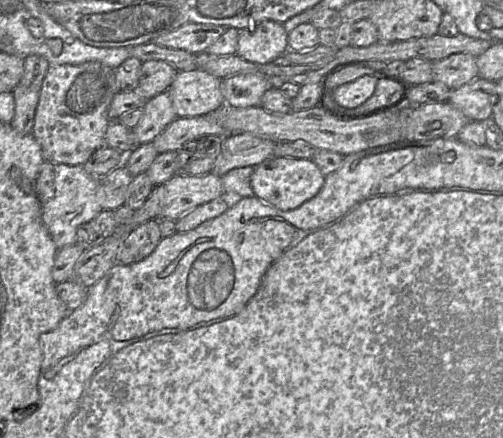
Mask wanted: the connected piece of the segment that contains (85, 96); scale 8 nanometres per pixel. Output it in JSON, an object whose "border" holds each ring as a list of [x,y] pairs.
{"border":[[[100,61],[49,66],[32,128],[32,135],[41,147],[45,161],[83,165],[96,150],[105,146],[105,133],[111,123],[109,107],[119,92],[115,72],[116,69]]]}

